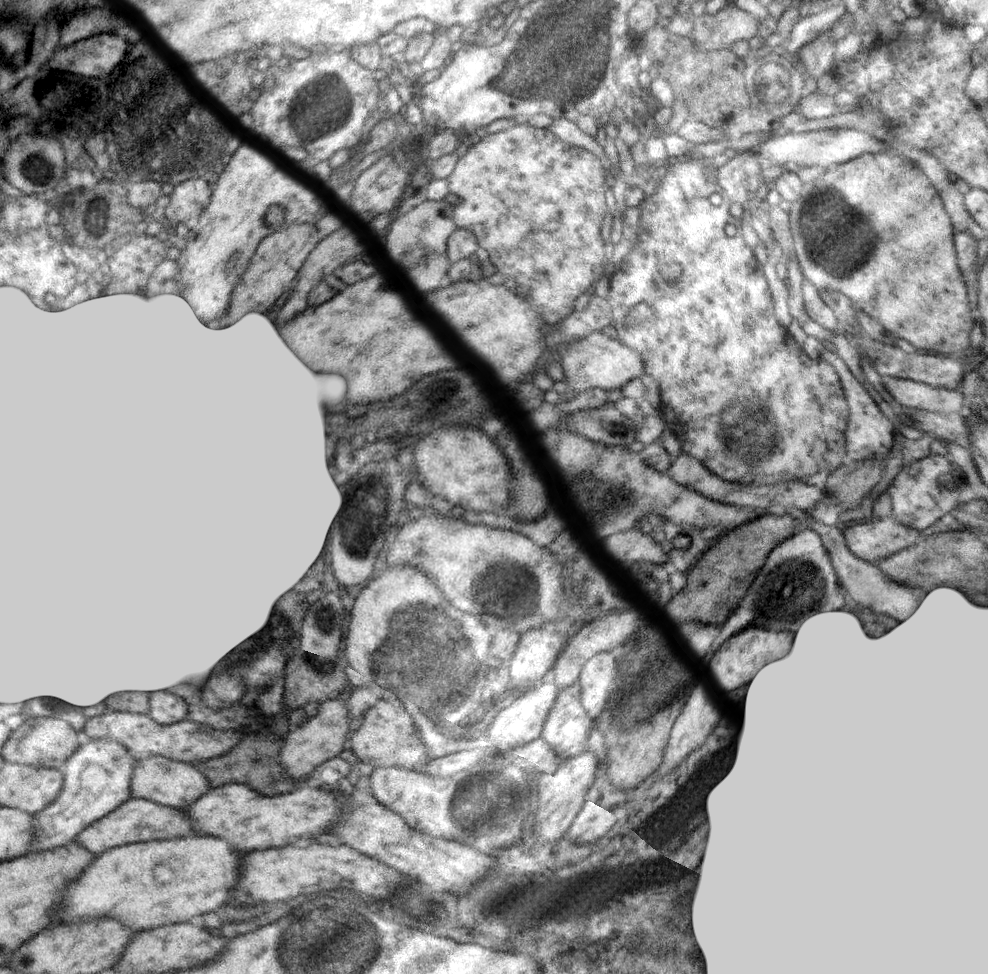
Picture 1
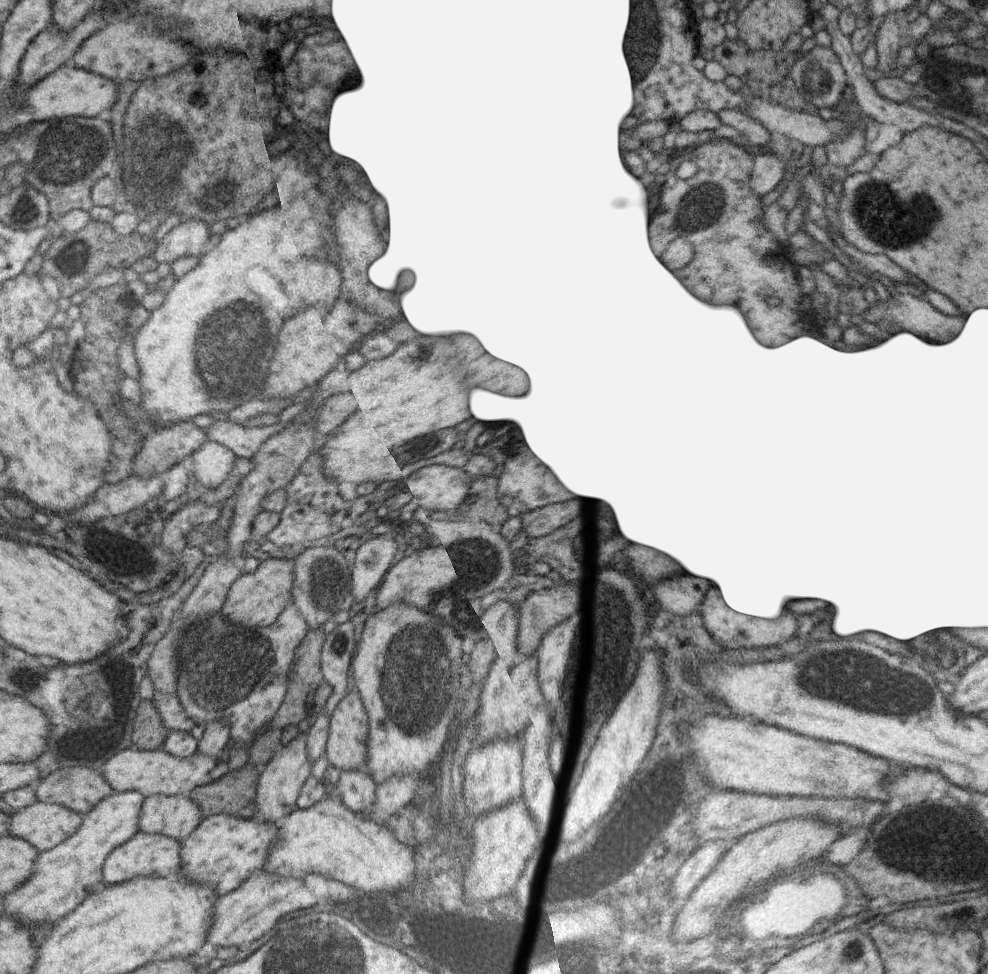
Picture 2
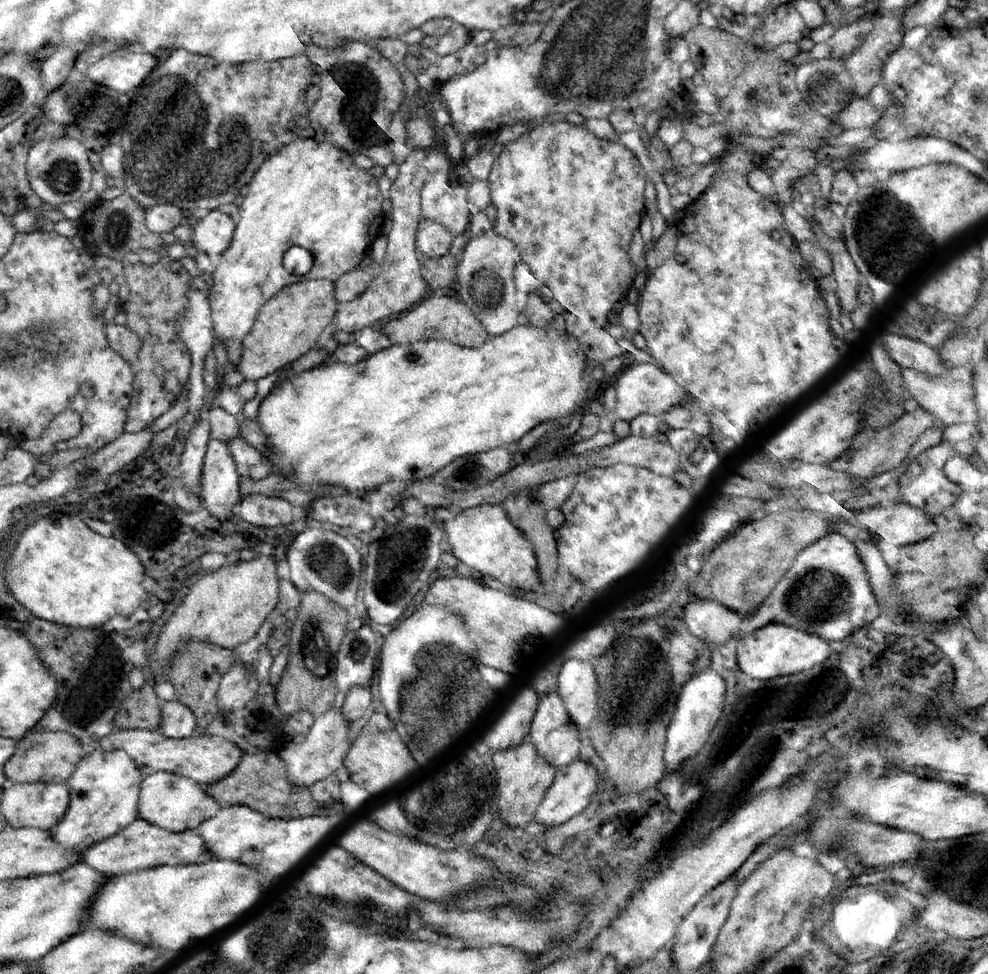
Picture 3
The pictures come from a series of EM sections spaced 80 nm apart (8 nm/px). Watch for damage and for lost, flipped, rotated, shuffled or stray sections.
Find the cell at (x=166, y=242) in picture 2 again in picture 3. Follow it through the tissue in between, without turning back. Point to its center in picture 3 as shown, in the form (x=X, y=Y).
(x=213, y=235)

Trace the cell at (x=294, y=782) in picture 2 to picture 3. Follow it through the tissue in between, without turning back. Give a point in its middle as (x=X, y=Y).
(x=329, y=741)

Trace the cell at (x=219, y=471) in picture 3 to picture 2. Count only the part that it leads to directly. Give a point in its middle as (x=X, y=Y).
(x=214, y=462)

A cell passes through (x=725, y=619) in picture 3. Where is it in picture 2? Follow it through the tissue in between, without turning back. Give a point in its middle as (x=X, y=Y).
(x=681, y=595)

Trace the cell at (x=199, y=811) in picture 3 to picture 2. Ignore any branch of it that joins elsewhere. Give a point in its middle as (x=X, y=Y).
(x=177, y=816)

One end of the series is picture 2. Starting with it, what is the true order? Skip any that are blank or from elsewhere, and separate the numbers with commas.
2, 1, 3

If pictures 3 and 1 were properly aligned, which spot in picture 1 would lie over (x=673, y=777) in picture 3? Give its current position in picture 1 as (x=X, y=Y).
(x=682, y=752)

